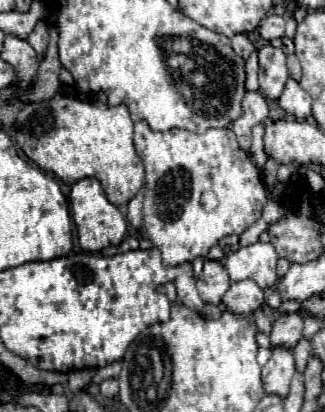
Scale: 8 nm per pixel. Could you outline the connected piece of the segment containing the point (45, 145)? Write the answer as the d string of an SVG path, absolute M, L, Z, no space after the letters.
M58 95L42 103L26 103L16 117L16 141L20 149L38 167L42 167L44 171L52 171L64 183L76 183L78 179L84 179L84 177L98 179L104 187L108 201L116 207L126 205L144 185L144 165L134 151L132 131L134 131L134 123L130 119L126 105L108 107L100 102L78 101L64 95Z

